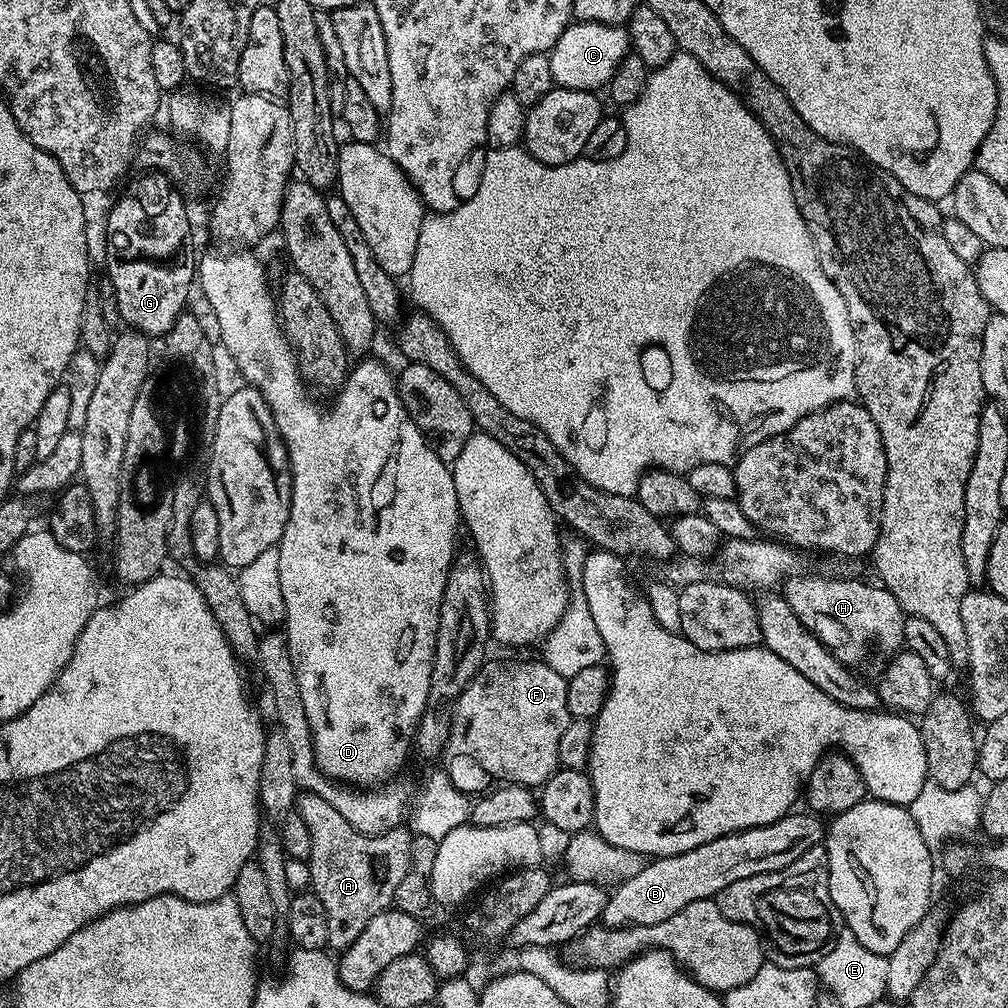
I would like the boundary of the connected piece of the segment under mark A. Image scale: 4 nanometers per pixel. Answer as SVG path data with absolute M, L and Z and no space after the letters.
M301 791L294 808L310 830L310 854L306 867L312 879L311 891L322 898L322 906L326 906L328 948L343 950L350 947L358 934L362 934L366 922L370 922L374 914L387 912L393 907L398 882L402 882L402 878L406 878L406 870L410 870L413 833L407 827L397 826L379 834L365 835L364 860L360 860L362 833L352 828L350 822L346 822L330 802L326 802L326 798Z

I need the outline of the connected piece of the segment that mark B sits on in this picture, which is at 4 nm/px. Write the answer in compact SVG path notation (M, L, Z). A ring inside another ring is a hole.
M793 810L773 824L732 832L722 838L714 838L714 842L706 842L702 846L698 846L694 850L686 850L682 854L649 859L648 865L636 877L615 885L611 889L602 917L603 923L609 928L627 928L634 924L642 926L657 924L678 914L678 910L682 910L682 906L690 906L690 902L719 897L720 892L726 890L726 886L734 886L734 882L742 882L742 878L754 878L754 874L777 872L790 866L790 862L802 858L802 854L806 854L806 850L821 847L826 840L825 821L811 811L800 811Z

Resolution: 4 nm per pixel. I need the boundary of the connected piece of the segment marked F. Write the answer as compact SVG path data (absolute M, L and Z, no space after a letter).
M536 658L536 660L492 660L489 659L478 670L476 676L461 692L461 696L457 698L456 704L453 706L452 712L452 729L448 735L448 741L444 747L444 754L442 757L443 771L448 773L448 777L454 782L456 788L464 788L464 775L473 768L472 784L476 788L480 788L483 784L491 785L493 782L500 784L522 784L526 788L533 790L539 789L544 785L548 779L558 771L561 767L559 762L558 746L561 741L562 734L565 733L569 723L573 720L573 716L568 709L568 702L566 700L566 690L568 689L568 680L562 675L558 674L558 670L554 670L545 664L543 659Z

